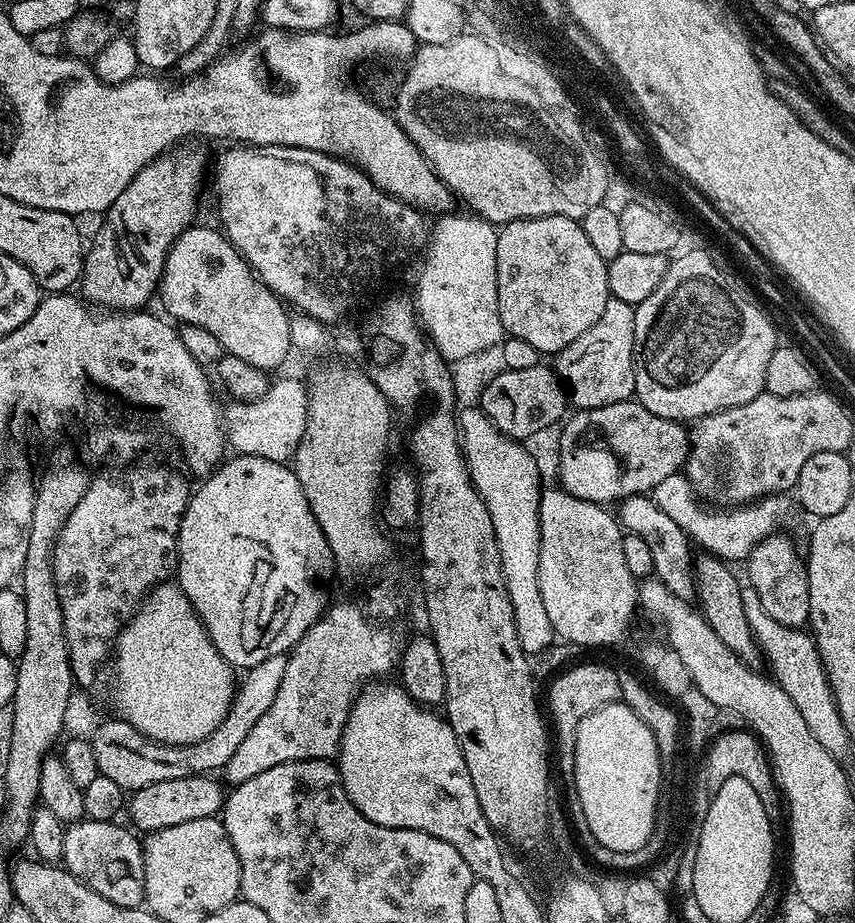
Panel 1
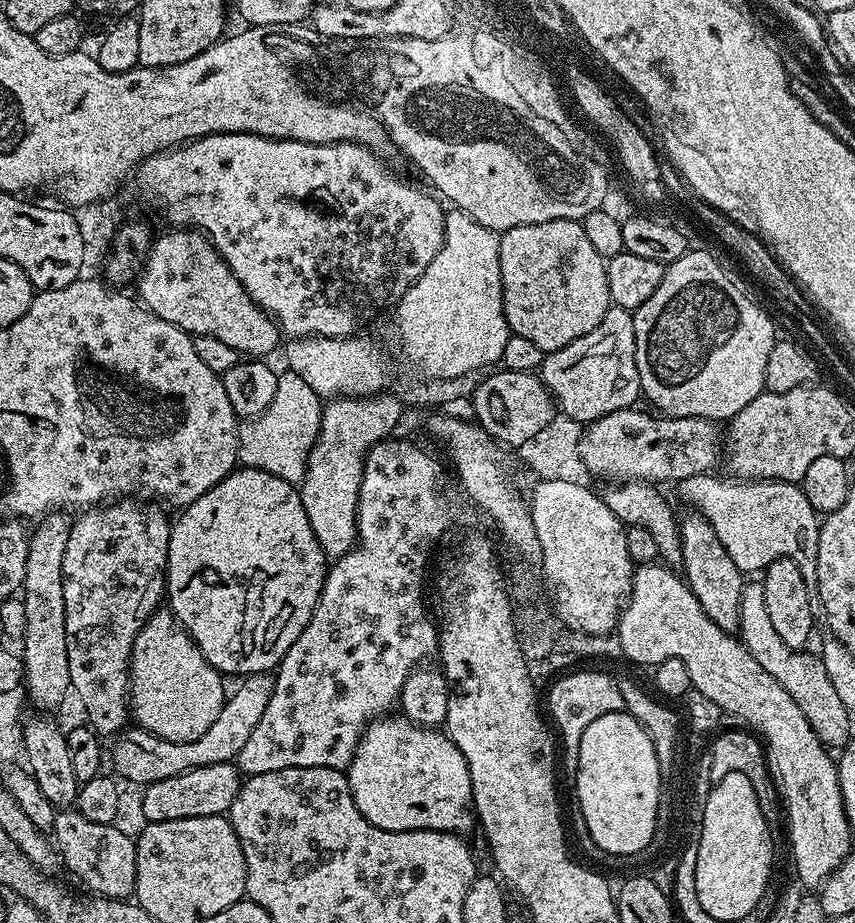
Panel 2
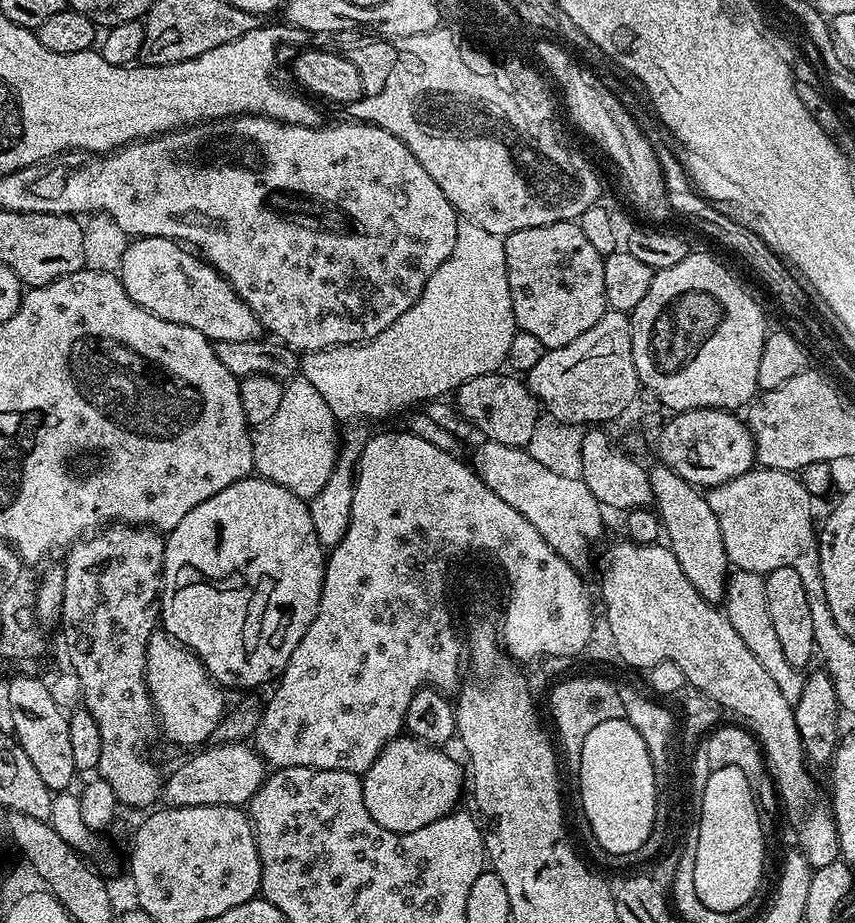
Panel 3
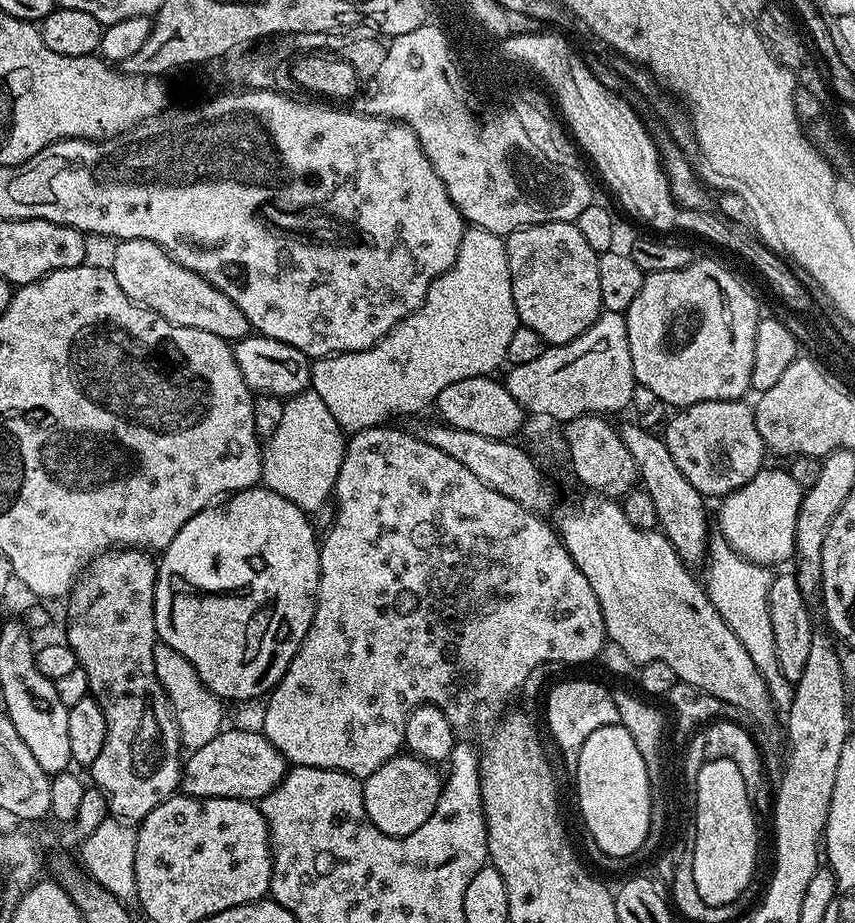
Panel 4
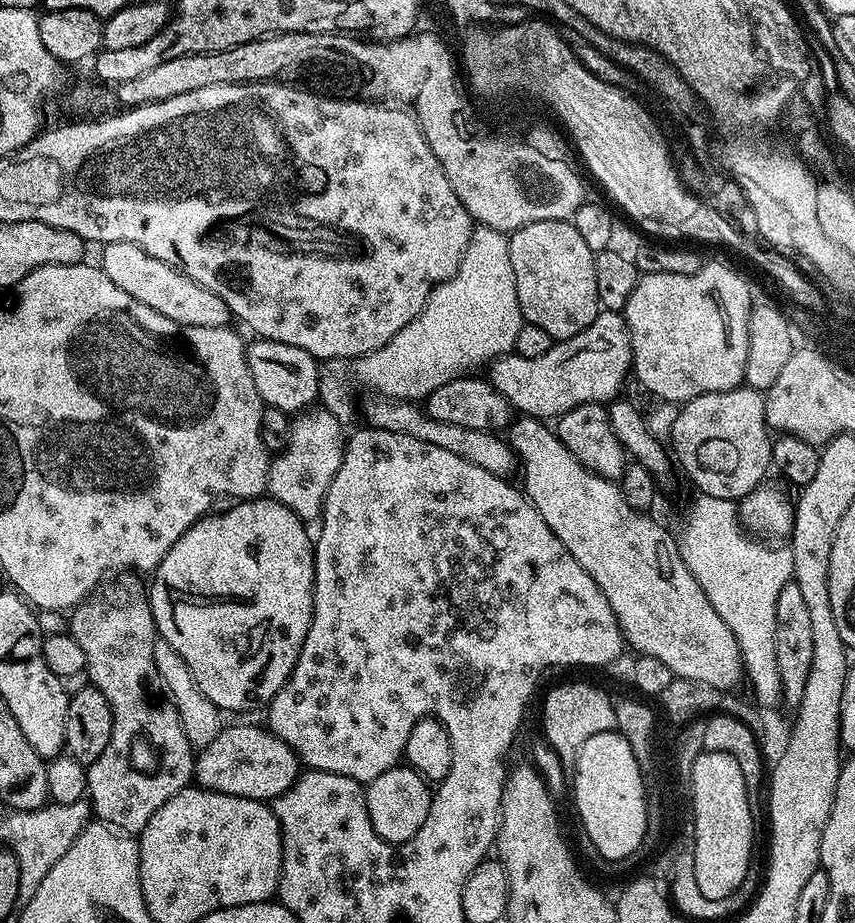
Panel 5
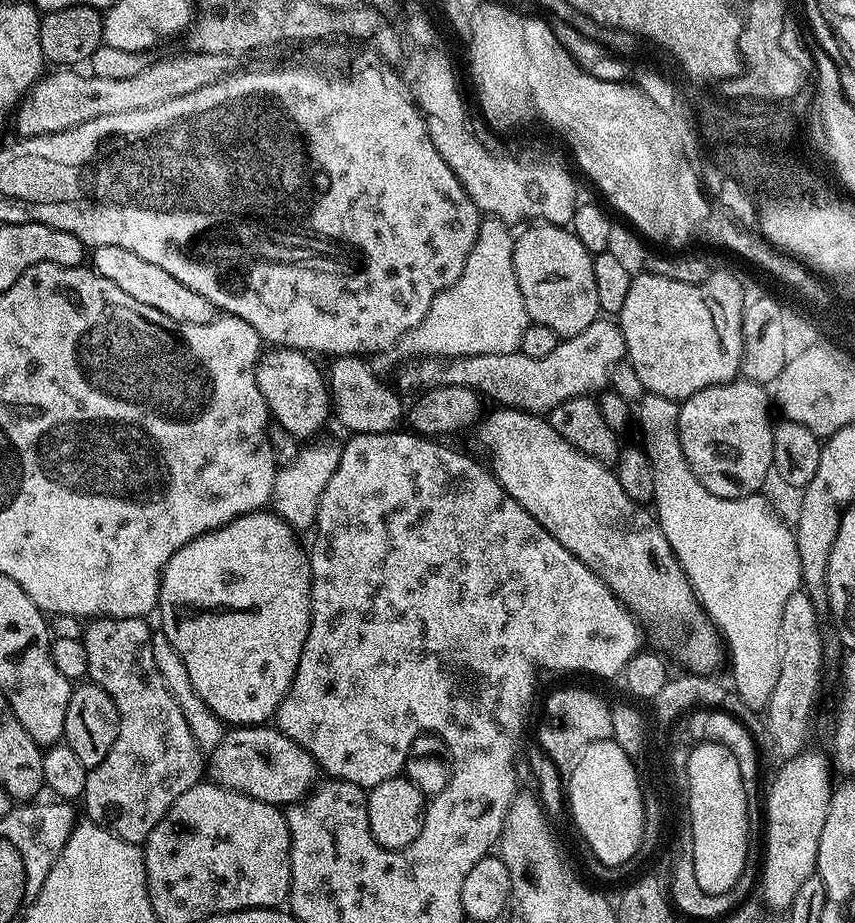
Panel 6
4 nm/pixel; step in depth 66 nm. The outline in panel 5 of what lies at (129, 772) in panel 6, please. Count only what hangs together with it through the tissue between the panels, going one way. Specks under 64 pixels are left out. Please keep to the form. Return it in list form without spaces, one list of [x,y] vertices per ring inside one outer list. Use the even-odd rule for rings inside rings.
[[[136,574],[121,575],[113,579],[116,581],[109,588],[101,587],[70,612],[70,635],[78,642],[85,655],[86,676],[92,679],[89,680],[91,687],[106,694],[106,702],[112,711],[110,742],[106,750],[102,750],[100,757],[87,765],[86,792],[90,797],[95,819],[121,834],[139,834],[146,822],[150,822],[150,818],[154,818],[154,814],[162,806],[166,806],[166,802],[170,802],[174,794],[193,783],[196,766],[192,744],[186,738],[186,730],[182,730],[178,710],[154,662],[154,646],[158,633],[148,601],[148,588],[145,581],[143,584],[139,579],[143,580]]]

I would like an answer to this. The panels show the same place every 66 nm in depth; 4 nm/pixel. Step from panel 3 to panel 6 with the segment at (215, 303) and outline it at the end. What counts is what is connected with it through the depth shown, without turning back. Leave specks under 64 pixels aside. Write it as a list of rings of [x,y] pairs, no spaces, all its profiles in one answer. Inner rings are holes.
[[[122,246],[92,248],[90,267],[102,278],[110,278],[110,282],[114,282],[118,290],[126,290],[130,298],[135,298],[137,302],[146,302],[146,306],[154,306],[154,310],[162,310],[162,314],[166,314],[166,318],[174,318],[174,322],[201,324],[210,322],[217,315],[218,309],[209,300],[202,298],[202,294],[190,290],[190,286],[182,286],[182,282],[178,282],[174,274],[166,274],[162,266],[146,262],[146,258],[138,258],[138,254]]]

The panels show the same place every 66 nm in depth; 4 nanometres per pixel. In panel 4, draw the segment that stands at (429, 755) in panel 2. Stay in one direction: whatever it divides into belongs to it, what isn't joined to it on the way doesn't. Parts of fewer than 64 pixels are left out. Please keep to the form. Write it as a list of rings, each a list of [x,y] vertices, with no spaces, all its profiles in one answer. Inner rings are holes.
[[[398,754],[390,758],[374,774],[363,777],[364,805],[366,814],[378,830],[391,836],[409,836],[434,814],[434,806],[438,806],[442,776],[427,760],[419,760],[411,754]]]

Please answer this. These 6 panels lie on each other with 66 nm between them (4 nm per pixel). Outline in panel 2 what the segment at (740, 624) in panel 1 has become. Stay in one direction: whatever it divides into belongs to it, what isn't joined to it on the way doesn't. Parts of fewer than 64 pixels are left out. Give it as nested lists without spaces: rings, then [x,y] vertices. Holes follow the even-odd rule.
[[[688,514],[679,521],[680,541],[682,542],[682,579],[698,598],[698,606],[722,630],[736,634],[740,631],[740,602],[742,590],[746,583],[745,573],[734,566],[730,554],[726,554],[726,546],[718,542],[718,536],[699,514]]]

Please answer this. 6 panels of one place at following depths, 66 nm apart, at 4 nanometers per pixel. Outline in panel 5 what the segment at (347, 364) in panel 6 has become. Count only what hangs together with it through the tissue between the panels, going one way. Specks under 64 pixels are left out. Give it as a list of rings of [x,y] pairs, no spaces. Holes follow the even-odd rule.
[[[372,399],[374,400],[370,401],[364,408],[364,416],[368,419],[365,421],[373,428],[390,430],[398,434],[406,434],[410,438],[418,438],[422,442],[430,442],[430,446],[439,446],[441,450],[450,450],[450,454],[458,454],[458,458],[466,458],[466,462],[474,462],[474,466],[482,466],[482,470],[490,470],[490,474],[495,476],[508,478],[511,477],[511,472],[517,471],[518,461],[516,453],[512,451],[512,445],[503,435],[497,434],[495,431],[470,430],[466,426],[454,426],[450,422],[438,422],[434,418],[430,418],[427,411],[422,410],[419,403],[409,402],[406,399]]]

